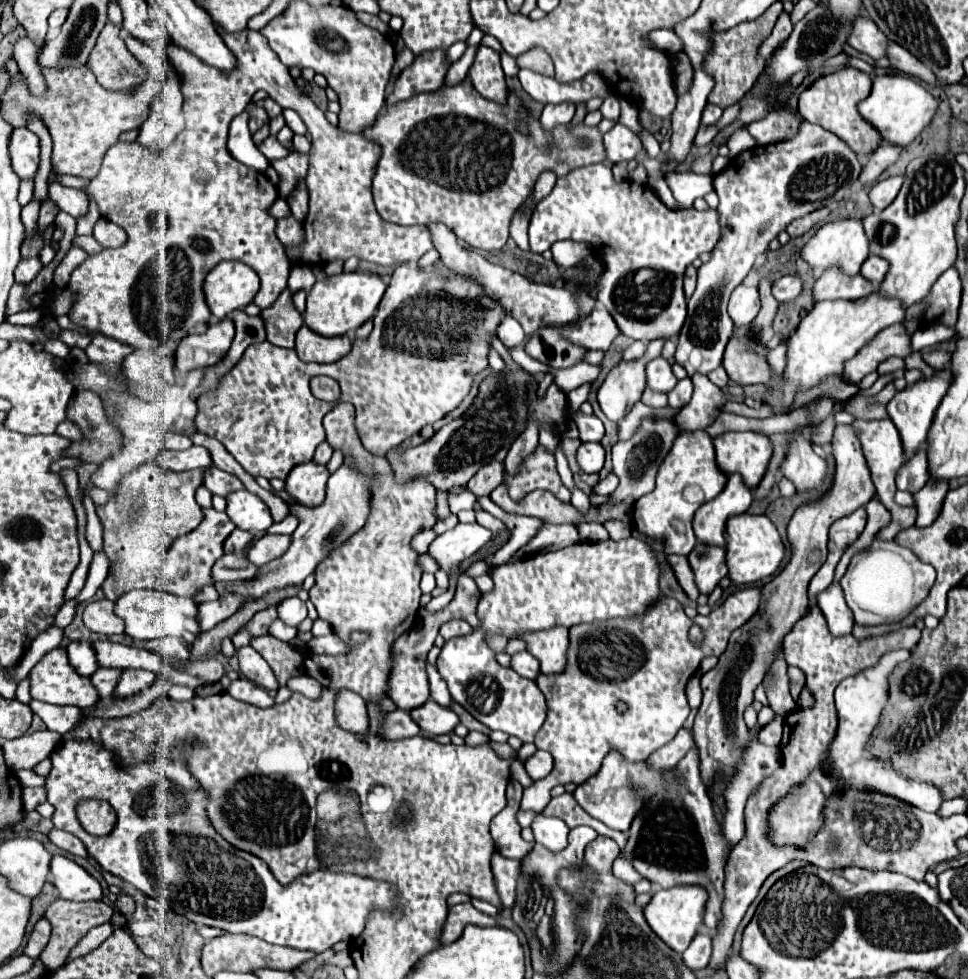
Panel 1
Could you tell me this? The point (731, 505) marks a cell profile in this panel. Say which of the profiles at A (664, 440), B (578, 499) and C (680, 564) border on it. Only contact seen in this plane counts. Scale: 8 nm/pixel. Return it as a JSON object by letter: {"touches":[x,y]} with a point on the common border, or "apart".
{"A":"apart","B":"apart","C":"apart"}

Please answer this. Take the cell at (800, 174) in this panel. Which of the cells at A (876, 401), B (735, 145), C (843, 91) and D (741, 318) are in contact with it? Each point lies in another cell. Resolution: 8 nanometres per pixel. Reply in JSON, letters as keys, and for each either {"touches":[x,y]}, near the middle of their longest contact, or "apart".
{"A":"apart","B":{"touches":[741,152]},"C":{"touches":[835,135]},"D":{"touches":[727,306]}}

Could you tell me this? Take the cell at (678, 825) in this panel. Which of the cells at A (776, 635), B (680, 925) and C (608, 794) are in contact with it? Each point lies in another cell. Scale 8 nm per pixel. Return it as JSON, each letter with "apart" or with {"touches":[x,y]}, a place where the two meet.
{"A":{"touches":[701,774]},"B":{"touches":[691,885]},"C":{"touches":[647,800]}}

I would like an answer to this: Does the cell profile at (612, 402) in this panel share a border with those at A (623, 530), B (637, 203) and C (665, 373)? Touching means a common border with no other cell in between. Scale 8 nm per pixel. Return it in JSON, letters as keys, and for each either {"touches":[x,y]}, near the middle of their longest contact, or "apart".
{"A":"apart","B":{"touches":[657,338]},"C":{"touches":[644,369]}}

